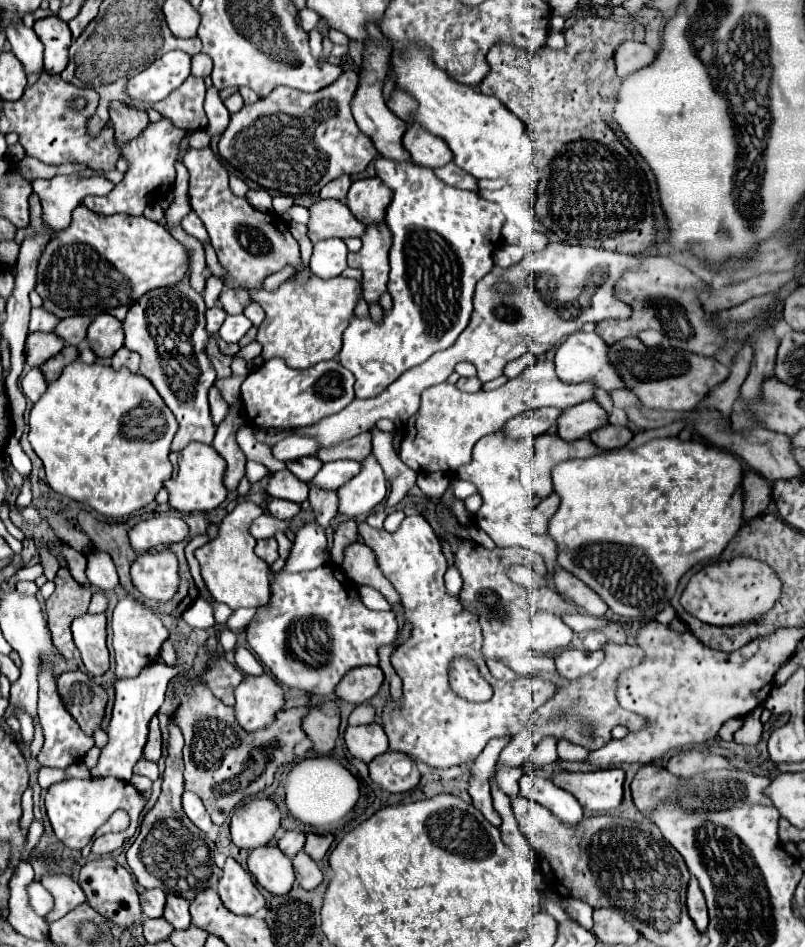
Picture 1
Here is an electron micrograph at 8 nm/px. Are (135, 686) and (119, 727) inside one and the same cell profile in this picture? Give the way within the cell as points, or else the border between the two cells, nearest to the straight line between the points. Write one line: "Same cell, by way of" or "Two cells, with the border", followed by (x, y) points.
Same cell, by way of (126, 724)

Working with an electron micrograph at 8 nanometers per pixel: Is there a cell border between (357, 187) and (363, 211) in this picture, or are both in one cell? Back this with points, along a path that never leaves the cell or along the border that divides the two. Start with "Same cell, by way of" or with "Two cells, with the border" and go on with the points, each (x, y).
Same cell, by way of (366, 190), (361, 209)

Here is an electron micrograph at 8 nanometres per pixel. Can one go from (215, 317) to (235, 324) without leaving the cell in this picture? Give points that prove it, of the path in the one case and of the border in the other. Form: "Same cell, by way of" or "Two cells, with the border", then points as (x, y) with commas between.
Two cells, with the border (217, 336), (218, 331), (222, 326), (222, 323), (224, 323), (224, 321), (226, 320), (227, 315)

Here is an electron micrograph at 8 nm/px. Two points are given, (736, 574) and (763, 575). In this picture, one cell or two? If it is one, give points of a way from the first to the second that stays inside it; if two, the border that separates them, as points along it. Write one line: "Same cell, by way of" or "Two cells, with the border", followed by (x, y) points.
Same cell, by way of (755, 568)

